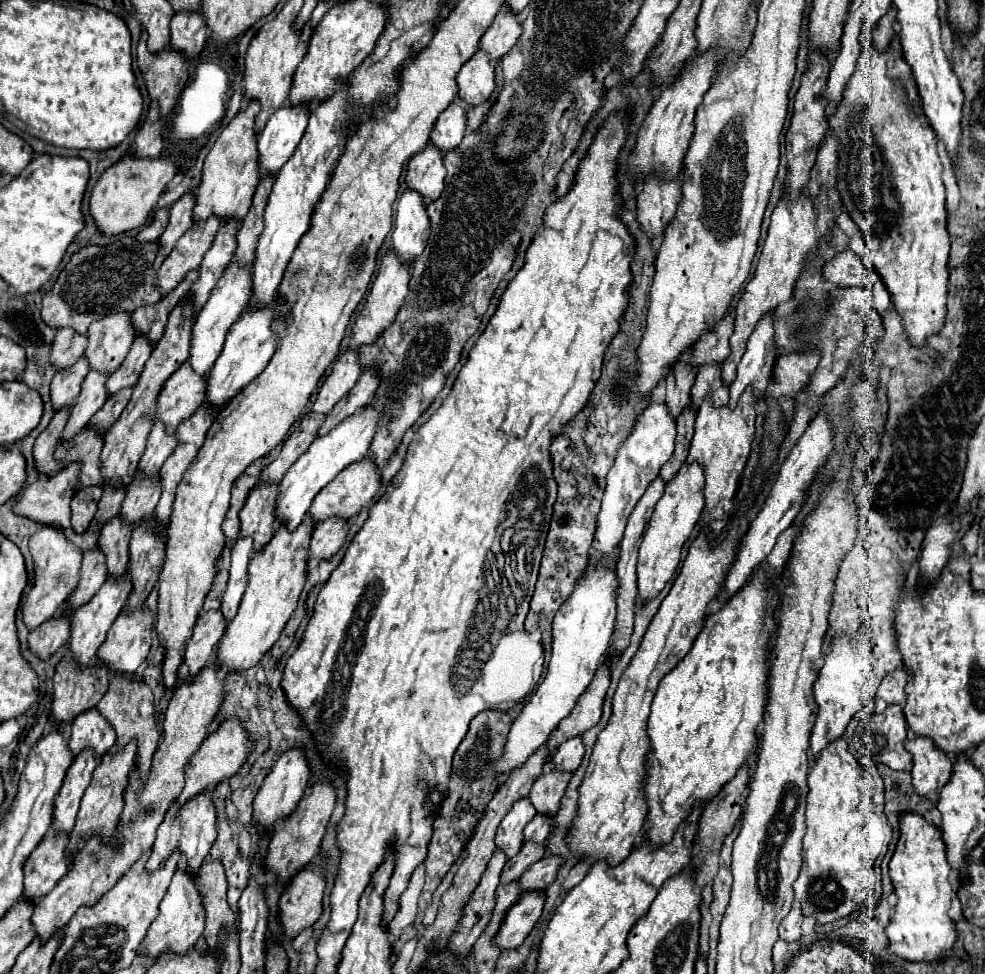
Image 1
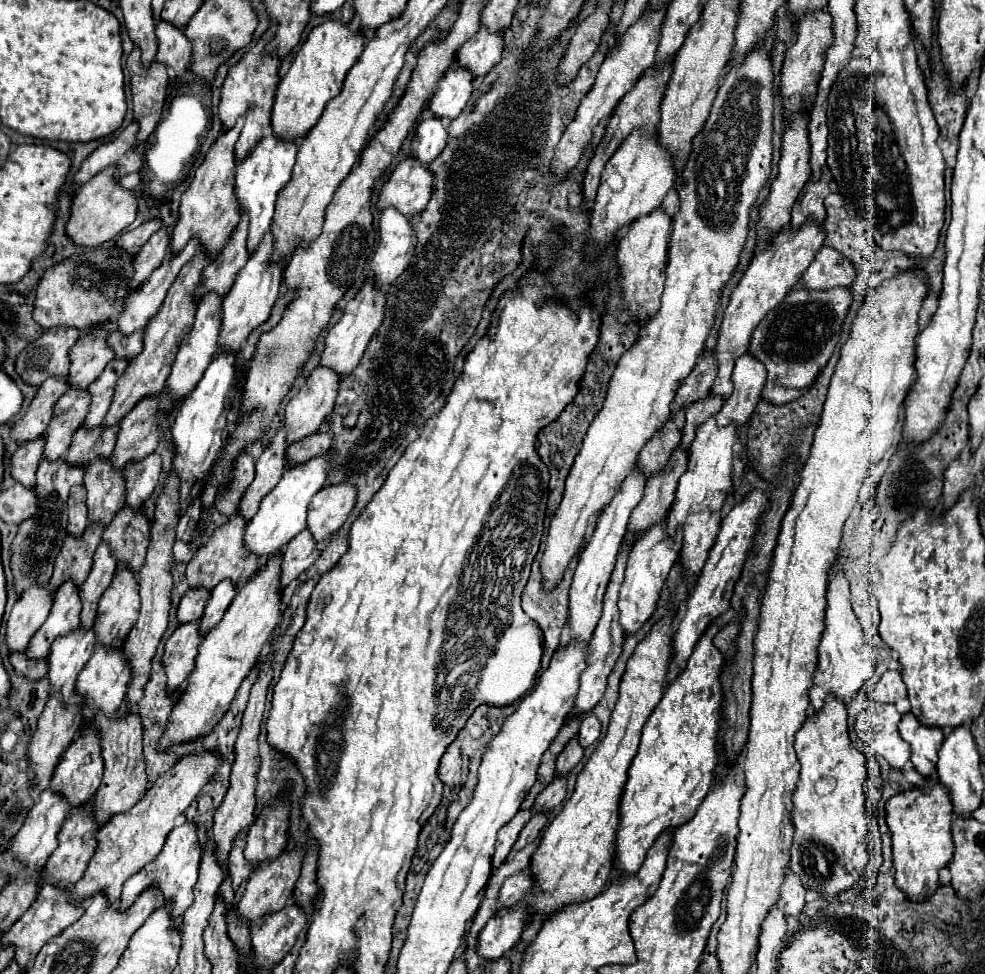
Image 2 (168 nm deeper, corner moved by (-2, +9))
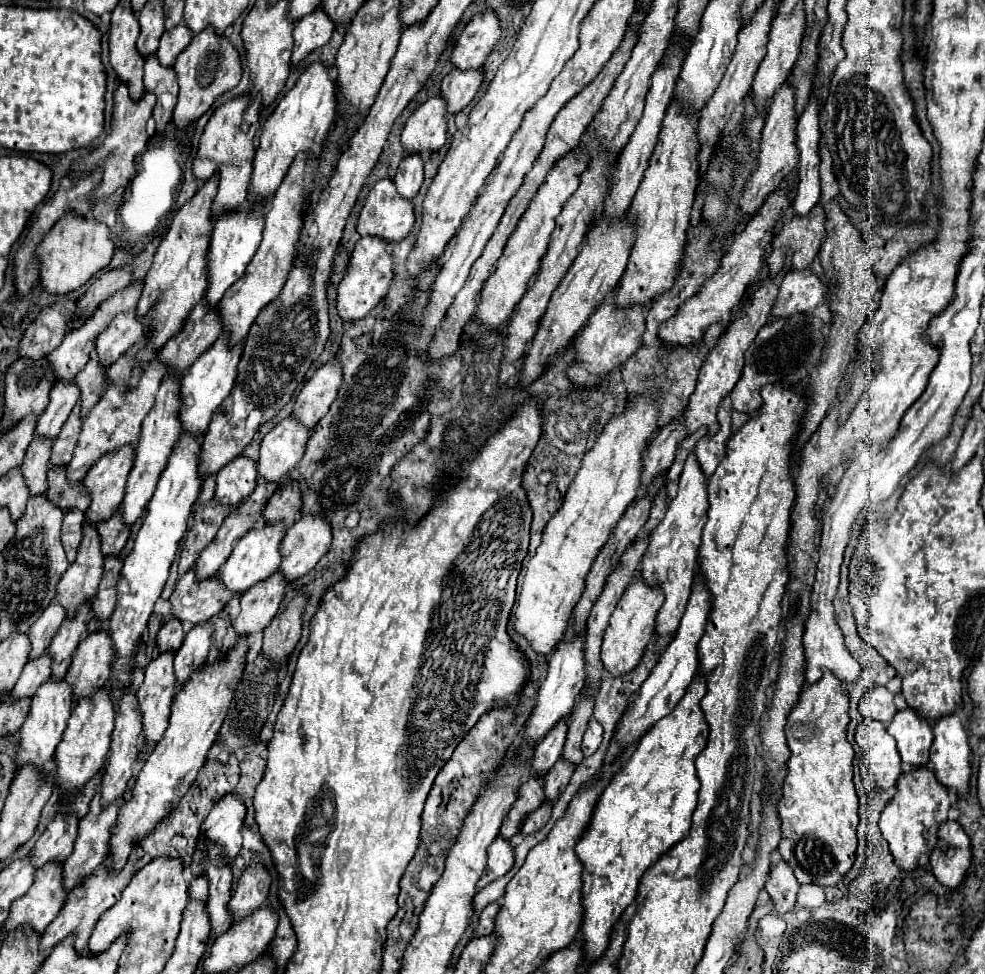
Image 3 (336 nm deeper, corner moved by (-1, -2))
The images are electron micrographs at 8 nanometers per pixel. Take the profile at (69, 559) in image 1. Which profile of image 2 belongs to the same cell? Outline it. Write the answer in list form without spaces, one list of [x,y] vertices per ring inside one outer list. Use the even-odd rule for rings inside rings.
[[[31,587],[27,593],[23,593],[23,597],[17,599],[5,631],[5,643],[11,653],[21,653],[27,649],[31,637],[47,619],[51,603],[53,599],[47,587]]]

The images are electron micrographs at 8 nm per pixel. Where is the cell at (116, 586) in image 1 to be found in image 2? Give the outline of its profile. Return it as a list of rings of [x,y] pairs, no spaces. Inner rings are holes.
[[[89,629],[87,633],[75,631],[67,637],[59,637],[49,653],[49,669],[47,679],[51,685],[51,693],[61,693],[63,703],[71,701],[73,687],[77,675],[89,661],[95,649],[95,633]]]

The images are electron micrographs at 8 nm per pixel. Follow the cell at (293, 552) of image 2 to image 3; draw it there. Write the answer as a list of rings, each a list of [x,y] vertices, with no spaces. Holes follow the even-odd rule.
[[[276,572],[270,576],[270,580],[262,580],[262,584],[256,584],[250,588],[250,592],[244,592],[240,598],[240,614],[234,620],[236,632],[254,634],[264,630],[278,614],[278,606],[284,600],[288,588],[290,584],[282,572]]]

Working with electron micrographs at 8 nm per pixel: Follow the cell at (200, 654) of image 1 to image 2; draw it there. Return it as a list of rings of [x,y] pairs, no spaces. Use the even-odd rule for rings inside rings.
[[[199,621],[179,625],[173,635],[165,643],[165,651],[161,657],[161,665],[167,675],[167,693],[175,693],[185,685],[185,677],[189,677],[195,665],[195,653],[203,637],[199,637]]]

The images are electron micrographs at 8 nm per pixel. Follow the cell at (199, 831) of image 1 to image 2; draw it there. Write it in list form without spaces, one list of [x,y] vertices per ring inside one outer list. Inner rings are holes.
[[[193,823],[177,825],[167,835],[161,853],[151,863],[147,863],[139,873],[131,875],[127,879],[127,883],[123,883],[123,893],[121,893],[121,899],[119,899],[119,911],[129,909],[145,889],[155,887],[163,895],[163,903],[171,905],[169,907],[171,919],[177,921],[193,901],[193,885],[197,883],[199,857],[201,857],[201,845],[197,841],[197,827]]]

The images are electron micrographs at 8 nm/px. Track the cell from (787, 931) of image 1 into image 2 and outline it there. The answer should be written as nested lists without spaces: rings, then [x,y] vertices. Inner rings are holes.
[[[787,869],[775,907],[781,909],[785,915],[797,917],[803,911],[803,905],[805,905],[805,887],[801,885],[801,879]]]

